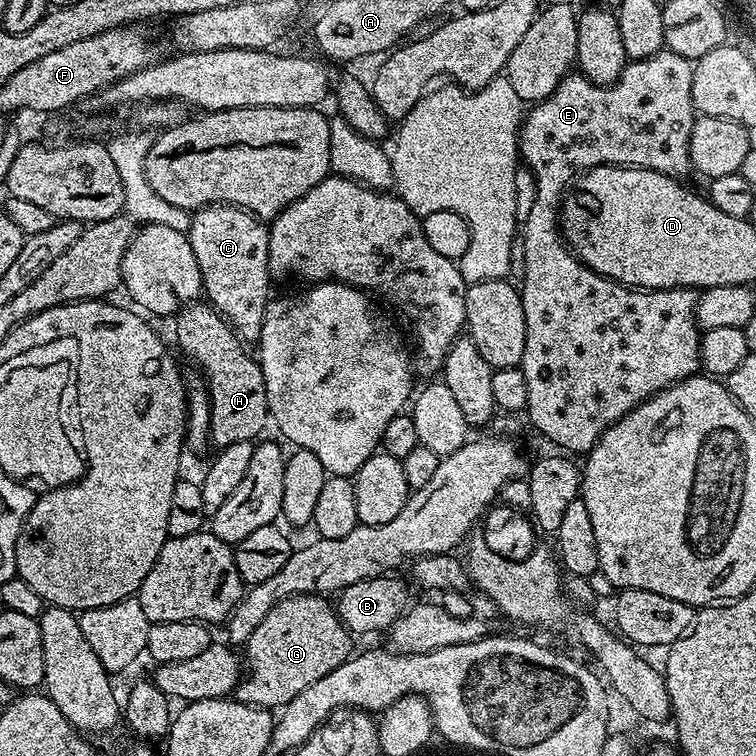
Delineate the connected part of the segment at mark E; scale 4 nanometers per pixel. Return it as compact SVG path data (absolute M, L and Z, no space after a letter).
M662 50L650 58L633 60L625 64L622 74L612 84L595 84L587 80L582 74L569 74L563 82L542 101L533 103L527 109L520 126L518 137L518 156L523 167L532 172L534 182L537 184L537 197L534 206L527 215L526 222L518 232L518 248L524 251L524 284L519 285L522 298L522 310L526 314L526 350L524 351L524 363L522 365L526 374L526 398L528 406L526 417L549 440L557 444L557 449L568 454L580 452L586 454L598 442L598 438L616 420L620 420L627 412L636 408L644 400L648 400L655 392L661 392L671 384L686 379L687 376L697 375L700 368L700 337L701 329L696 322L696 298L697 293L690 288L653 288L641 290L630 288L627 284L619 284L617 280L608 280L602 274L590 270L578 257L572 255L571 248L564 242L558 227L560 223L560 201L564 199L565 192L577 179L578 174L590 168L597 168L603 164L625 164L627 168L649 168L658 170L667 176L684 178L687 172L693 171L690 158L690 130L694 119L692 106L692 69L693 61L682 58L673 52Z

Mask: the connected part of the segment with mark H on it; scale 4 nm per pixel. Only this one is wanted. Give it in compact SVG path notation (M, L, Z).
M193 302L188 305L187 308L181 309L176 313L174 317L174 323L176 323L176 340L180 343L180 348L193 360L194 363L200 367L199 375L202 377L207 390L208 390L208 401L210 402L210 430L208 431L211 443L215 445L217 449L225 448L226 446L234 446L234 442L246 442L247 440L255 441L256 435L263 430L264 427L269 427L270 417L268 414L268 399L266 398L266 378L262 374L260 369L259 359L255 355L248 356L245 341L241 340L236 332L228 325L223 316L207 302Z

